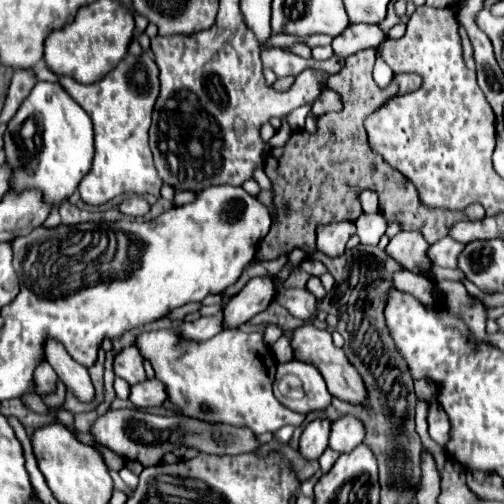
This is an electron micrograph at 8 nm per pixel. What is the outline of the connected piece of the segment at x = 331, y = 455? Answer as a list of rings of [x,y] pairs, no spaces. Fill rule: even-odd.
[[[328,447],[318,459],[322,471],[324,473],[329,472],[330,468],[332,468],[338,457],[339,454]]]

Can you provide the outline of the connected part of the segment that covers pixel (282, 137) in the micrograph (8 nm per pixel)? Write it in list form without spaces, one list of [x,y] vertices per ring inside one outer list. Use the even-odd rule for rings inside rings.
[[[282,118],[282,128],[276,132],[276,136],[270,140],[270,146],[282,146],[288,138],[290,138],[290,134],[292,134],[292,130],[290,130],[290,126],[286,124],[286,118]]]

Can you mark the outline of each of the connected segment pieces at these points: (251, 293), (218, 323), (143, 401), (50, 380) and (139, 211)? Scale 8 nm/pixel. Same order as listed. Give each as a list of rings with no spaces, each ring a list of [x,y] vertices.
[[[270,276],[264,278],[252,278],[236,296],[230,298],[230,302],[224,306],[224,328],[238,328],[240,324],[248,322],[258,312],[266,310],[266,306],[272,302],[276,292],[276,284],[270,280]]]
[[[222,312],[210,318],[198,318],[194,322],[182,322],[178,326],[178,336],[190,342],[204,342],[222,330]]]
[[[146,380],[140,382],[136,386],[130,388],[130,398],[128,398],[136,408],[152,408],[152,406],[160,406],[166,400],[166,390],[162,386],[162,382],[154,380]]]
[[[42,362],[42,364],[36,368],[34,378],[36,378],[36,394],[48,394],[48,392],[52,392],[54,386],[56,386],[56,380],[58,380],[56,372],[54,372],[52,366],[46,364],[46,362]]]
[[[132,196],[132,198],[126,198],[120,206],[120,212],[124,214],[130,214],[130,216],[146,216],[150,212],[150,204],[142,198],[142,196]]]

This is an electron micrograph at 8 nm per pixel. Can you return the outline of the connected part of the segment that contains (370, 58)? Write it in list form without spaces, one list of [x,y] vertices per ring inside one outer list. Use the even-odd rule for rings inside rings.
[[[368,48],[348,56],[344,68],[332,76],[336,90],[342,94],[344,110],[338,114],[326,114],[316,118],[318,130],[314,132],[314,136],[318,138],[318,150],[300,150],[302,154],[292,154],[292,148],[288,148],[286,142],[286,146],[272,148],[268,152],[264,172],[272,182],[272,194],[274,194],[272,204],[276,208],[276,220],[266,238],[260,242],[260,248],[256,252],[258,262],[276,260],[284,254],[290,254],[294,248],[312,254],[316,250],[318,226],[344,220],[356,222],[356,218],[360,216],[360,202],[350,192],[350,186],[374,190],[380,198],[380,214],[386,218],[386,224],[398,222],[402,230],[418,230],[430,244],[446,238],[452,224],[458,224],[462,220],[484,218],[482,204],[472,204],[462,212],[426,208],[420,202],[414,184],[408,182],[398,170],[390,168],[376,152],[370,150],[362,126],[366,114],[374,112],[390,96],[414,92],[422,84],[422,78],[418,74],[394,74],[388,88],[380,88],[372,78],[372,66],[374,66],[374,50]],[[284,152],[292,154],[292,160],[288,160],[288,164],[276,164],[276,160],[280,160]],[[298,162],[308,162],[308,164],[298,164]],[[284,202],[290,206],[288,212],[284,210]]]

